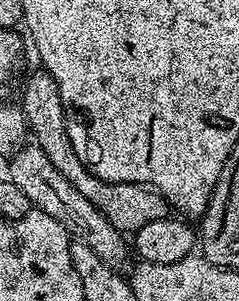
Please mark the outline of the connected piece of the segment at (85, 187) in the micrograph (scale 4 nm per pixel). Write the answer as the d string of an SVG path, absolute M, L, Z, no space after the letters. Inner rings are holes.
M43 69L36 72L24 83L24 96L18 99L18 106L24 112L24 119L28 122L28 129L35 146L50 157L54 169L70 181L84 196L93 198L98 191L98 197L92 199L94 209L114 225L121 233L134 233L142 229L142 225L150 225L150 221L162 221L169 218L170 208L168 202L150 187L143 187L137 183L109 183L101 184L94 173L82 165L78 153L74 153L74 145L70 145L70 133L66 129L66 113L62 105L62 93L58 93L58 81L50 77L50 73ZM36 138L36 139L35 139ZM102 185L102 186L101 186Z

